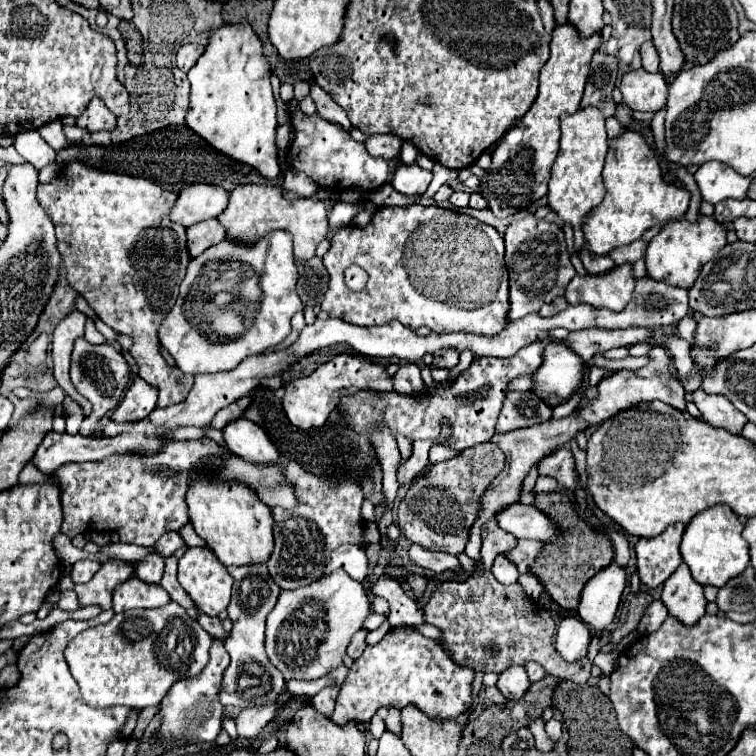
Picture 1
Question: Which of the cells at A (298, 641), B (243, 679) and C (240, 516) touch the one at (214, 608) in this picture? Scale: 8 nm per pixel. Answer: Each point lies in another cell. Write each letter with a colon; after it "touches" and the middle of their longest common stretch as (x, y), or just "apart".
A: apart
B: touches (232, 586)
C: touches (215, 556)

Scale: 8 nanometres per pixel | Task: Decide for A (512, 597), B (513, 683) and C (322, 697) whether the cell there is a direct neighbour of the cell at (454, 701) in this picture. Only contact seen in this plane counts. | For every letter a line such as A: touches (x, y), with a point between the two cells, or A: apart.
A: touches (462, 665)
B: apart
C: touches (335, 702)

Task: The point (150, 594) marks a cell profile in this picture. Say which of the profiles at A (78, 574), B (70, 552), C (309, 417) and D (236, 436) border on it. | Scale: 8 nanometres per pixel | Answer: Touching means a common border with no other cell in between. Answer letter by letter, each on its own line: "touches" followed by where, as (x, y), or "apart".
A: apart
B: apart
C: apart
D: apart

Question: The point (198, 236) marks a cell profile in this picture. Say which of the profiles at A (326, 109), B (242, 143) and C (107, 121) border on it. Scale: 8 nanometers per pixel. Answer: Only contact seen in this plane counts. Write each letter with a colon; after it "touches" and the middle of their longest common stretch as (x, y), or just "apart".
A: apart
B: apart
C: apart

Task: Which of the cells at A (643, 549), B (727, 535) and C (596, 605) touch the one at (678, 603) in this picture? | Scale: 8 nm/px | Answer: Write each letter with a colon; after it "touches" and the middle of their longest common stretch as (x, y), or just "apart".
A: touches (672, 573)
B: touches (692, 575)
C: apart

